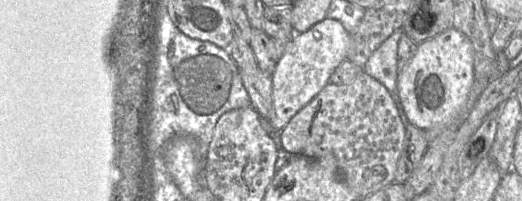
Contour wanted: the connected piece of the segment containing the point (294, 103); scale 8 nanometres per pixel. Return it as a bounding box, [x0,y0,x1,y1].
[271,18,351,132]

